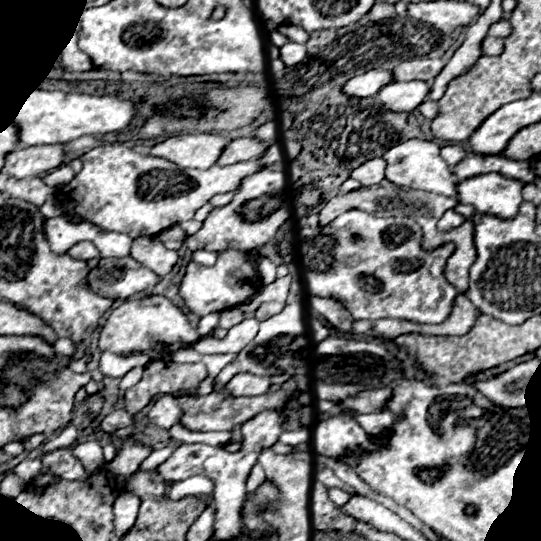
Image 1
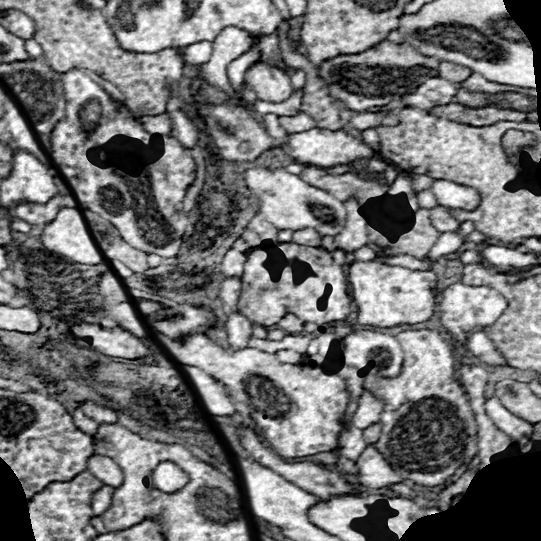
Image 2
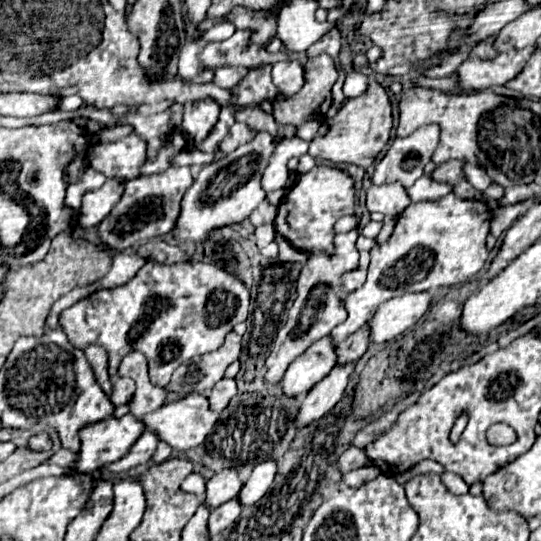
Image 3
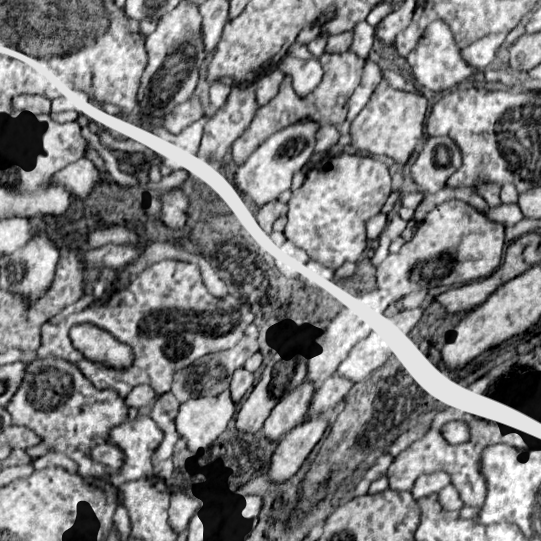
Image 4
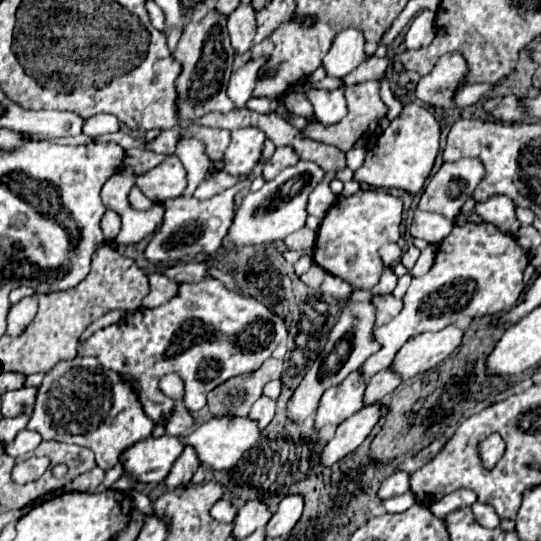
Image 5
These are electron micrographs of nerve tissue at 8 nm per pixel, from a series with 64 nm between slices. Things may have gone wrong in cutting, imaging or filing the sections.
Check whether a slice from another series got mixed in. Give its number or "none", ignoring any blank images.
none

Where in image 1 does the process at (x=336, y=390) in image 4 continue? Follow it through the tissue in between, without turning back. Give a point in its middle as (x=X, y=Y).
(x=239, y=149)

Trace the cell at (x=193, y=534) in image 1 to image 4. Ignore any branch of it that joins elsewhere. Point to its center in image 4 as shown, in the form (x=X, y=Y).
(x=216, y=11)

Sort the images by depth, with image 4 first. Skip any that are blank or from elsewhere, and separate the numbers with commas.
4, 2, 5, 3, 1

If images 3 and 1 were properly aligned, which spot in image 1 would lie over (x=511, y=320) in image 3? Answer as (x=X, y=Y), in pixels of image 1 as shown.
(x=98, y=88)

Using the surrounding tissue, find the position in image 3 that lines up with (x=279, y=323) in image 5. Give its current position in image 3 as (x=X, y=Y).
(x=242, y=297)

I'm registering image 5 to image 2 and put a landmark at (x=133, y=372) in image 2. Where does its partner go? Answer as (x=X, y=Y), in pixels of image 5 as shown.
(x=378, y=438)

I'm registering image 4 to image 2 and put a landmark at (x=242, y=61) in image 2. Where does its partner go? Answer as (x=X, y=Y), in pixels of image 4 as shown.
(x=104, y=175)

